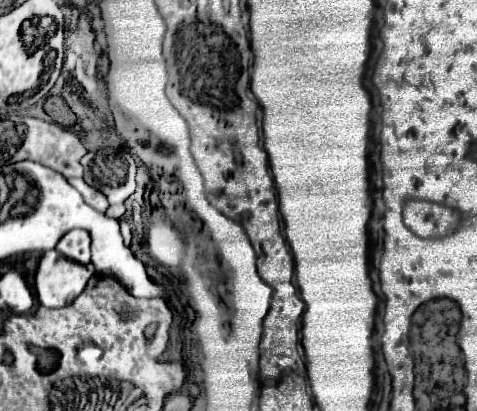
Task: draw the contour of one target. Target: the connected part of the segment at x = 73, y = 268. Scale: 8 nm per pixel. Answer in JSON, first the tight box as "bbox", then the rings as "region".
{"bbox":[36,249,92,307],"region":[[[56,249],[42,255],[36,271],[36,295],[44,307],[72,303],[92,277],[92,269],[62,257]]]}

